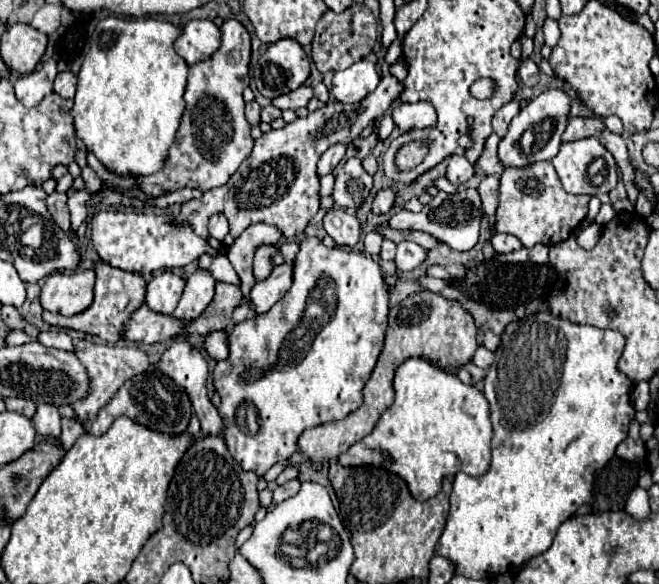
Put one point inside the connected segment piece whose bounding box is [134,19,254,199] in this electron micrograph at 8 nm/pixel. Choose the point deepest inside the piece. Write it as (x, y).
(214, 138)

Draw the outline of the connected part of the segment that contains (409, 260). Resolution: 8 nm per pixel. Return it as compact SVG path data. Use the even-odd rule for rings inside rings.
M402 241L402 243L398 245L394 263L396 263L398 273L400 273L400 271L404 273L404 271L412 271L414 267L418 267L424 259L426 259L426 251L424 251L420 245L410 243L410 241Z

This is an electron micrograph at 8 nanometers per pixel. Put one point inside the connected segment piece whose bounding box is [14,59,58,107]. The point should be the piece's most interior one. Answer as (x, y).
(31, 89)

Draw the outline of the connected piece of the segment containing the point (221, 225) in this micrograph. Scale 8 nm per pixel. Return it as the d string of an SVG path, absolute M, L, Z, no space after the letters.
M212 215L210 217L210 237L218 239L218 241L224 241L224 237L228 235L228 221L224 215Z

